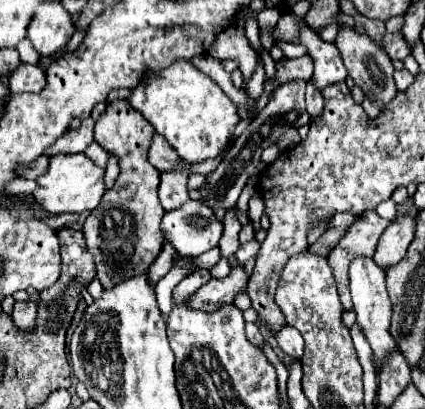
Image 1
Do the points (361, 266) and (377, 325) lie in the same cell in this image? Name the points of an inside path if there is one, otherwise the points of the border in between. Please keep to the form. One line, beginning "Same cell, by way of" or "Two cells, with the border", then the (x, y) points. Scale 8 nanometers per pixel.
Same cell, by way of (378, 309)

